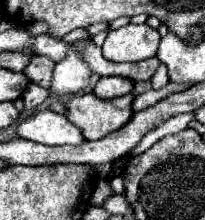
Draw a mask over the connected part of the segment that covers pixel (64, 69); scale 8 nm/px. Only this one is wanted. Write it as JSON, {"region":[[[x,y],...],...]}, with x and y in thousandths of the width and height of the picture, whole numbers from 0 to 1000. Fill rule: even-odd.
{"region":[[[390,177],[361,205],[341,205],[312,268],[293,268],[273,286],[244,414],[283,423],[283,432],[351,432],[351,423],[400,414],[429,386],[439,314],[429,314],[429,295],[410,277],[420,186],[429,177]]]}

